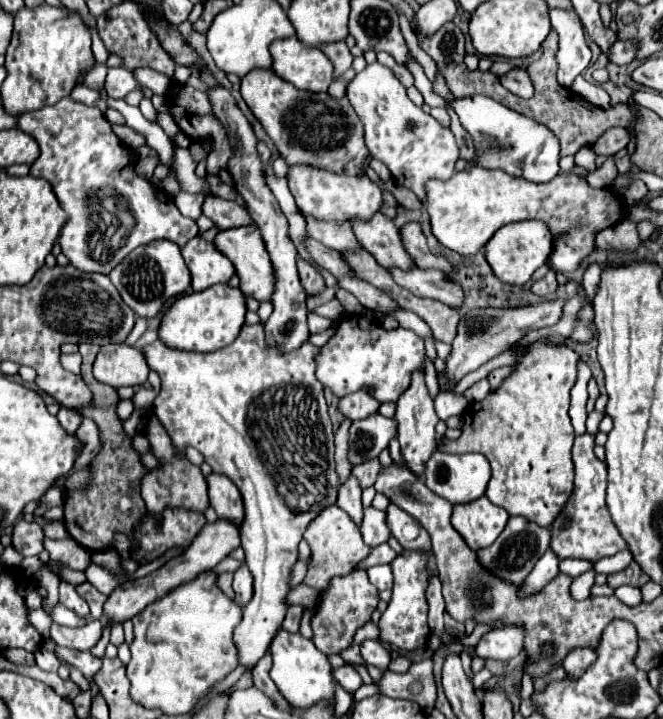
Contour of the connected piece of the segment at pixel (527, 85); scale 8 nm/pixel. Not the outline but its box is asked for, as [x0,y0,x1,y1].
[501,68,535,98]

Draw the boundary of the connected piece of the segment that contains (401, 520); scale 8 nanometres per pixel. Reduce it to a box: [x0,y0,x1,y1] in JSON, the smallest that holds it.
[387,506,435,570]

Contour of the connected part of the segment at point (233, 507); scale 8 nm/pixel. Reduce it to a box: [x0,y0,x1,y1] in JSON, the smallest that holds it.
[207,472,245,528]

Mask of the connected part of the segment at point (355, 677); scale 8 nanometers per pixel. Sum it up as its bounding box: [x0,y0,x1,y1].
[339,666,361,692]

